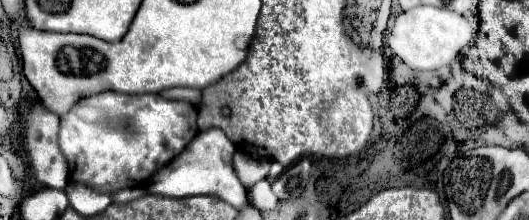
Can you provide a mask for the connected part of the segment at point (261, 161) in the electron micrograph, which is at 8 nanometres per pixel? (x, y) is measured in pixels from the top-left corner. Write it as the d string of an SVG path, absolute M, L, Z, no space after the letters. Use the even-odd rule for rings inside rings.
M237 150L233 162L235 162L235 172L245 188L251 188L269 174L269 158L265 156Z

